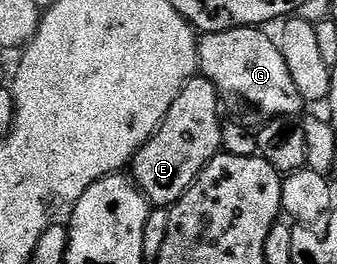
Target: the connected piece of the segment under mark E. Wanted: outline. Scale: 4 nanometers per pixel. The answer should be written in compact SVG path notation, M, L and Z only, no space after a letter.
M196 76L173 100L165 119L148 142L129 163L129 174L148 203L155 208L170 208L197 180L197 176L223 145L224 123L219 122L220 91L206 76Z

